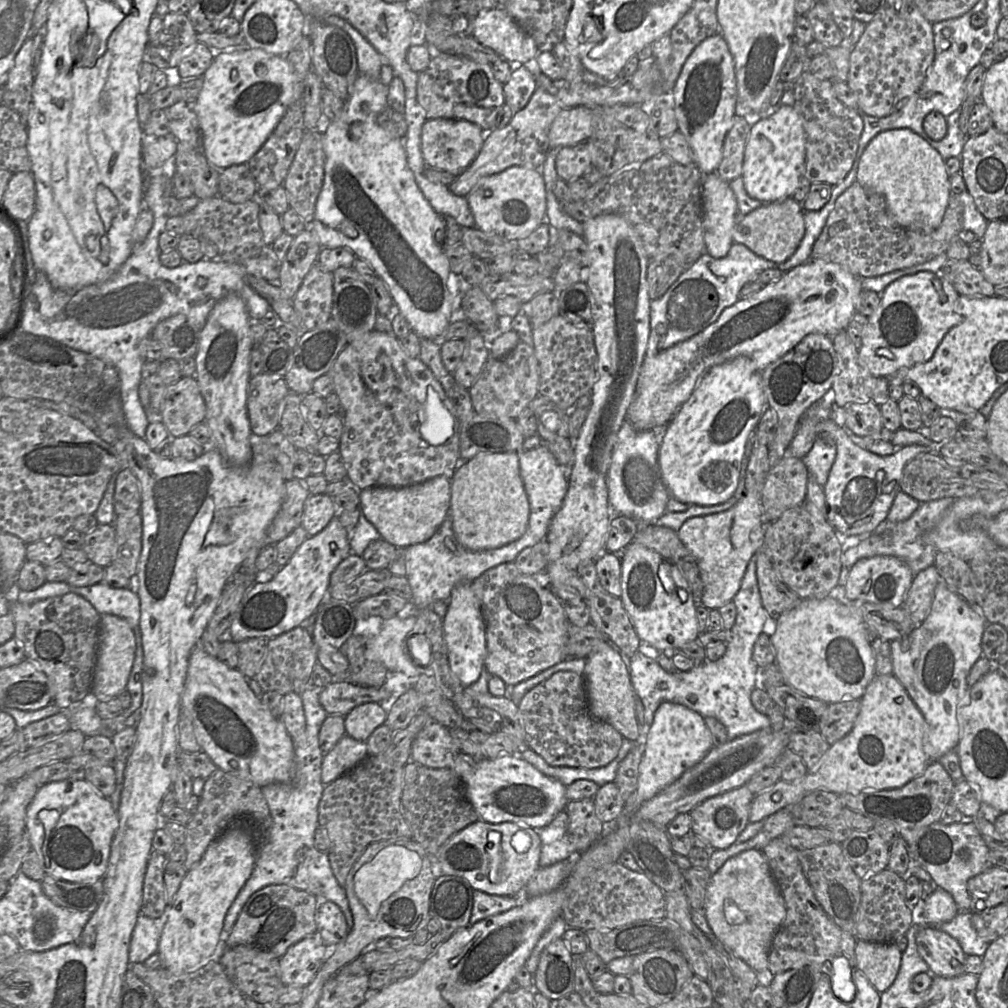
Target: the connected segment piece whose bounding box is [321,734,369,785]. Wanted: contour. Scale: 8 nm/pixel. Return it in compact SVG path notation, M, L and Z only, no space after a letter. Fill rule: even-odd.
M345 734L325 753L321 766L321 780L328 785L352 770L369 756L366 741L358 741Z

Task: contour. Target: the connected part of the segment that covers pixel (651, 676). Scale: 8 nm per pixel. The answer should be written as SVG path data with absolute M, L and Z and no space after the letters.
M755 555L748 563L741 587L732 601L736 607L736 620L730 629L731 639L726 644L726 652L720 659L706 660L688 671L670 673L655 659L639 651L630 658L630 679L642 700L646 725L652 724L661 703L672 702L684 705L703 717L716 718L724 725L729 740L770 727L768 716L758 712L751 702L752 691L760 686L759 668L752 657L753 647L769 615L761 601Z

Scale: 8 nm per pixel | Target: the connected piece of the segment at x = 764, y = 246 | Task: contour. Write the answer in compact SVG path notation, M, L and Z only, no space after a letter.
M792 197L778 202L763 203L750 213L738 217L733 241L743 244L756 255L774 263L783 263L797 250L805 234L802 204Z

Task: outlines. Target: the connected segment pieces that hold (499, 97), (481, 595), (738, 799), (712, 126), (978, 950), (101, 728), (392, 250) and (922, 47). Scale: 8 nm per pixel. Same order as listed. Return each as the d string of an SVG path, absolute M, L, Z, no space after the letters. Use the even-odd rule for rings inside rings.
M432 51L428 67L419 73L417 100L426 111L427 119L466 120L489 132L496 126L496 118L505 103L505 96L503 84L494 77L491 64L465 56Z
M515 562L493 567L472 581L471 587L480 601L486 623L487 655L485 668L492 676L500 677L508 686L514 686L564 660L567 629L570 623L561 600L549 586L549 577L543 574L523 574Z
M744 784L707 798L689 812L691 830L705 840L708 846L713 849L728 848L736 842L740 833L749 823L749 809L754 797L755 795Z
M720 32L703 40L687 58L670 94L670 101L675 110L678 131L684 135L694 152L695 165L703 175L715 173L722 160L725 136L733 123L735 115L741 111L738 103L734 59L726 40Z
M958 913L951 921L934 926L956 939L963 952L983 957L989 944L981 938L971 922L972 913Z
M90 692L83 700L62 709L67 715L70 730L79 730L86 737L96 735L112 735L106 728L106 722L96 712L99 699Z
M359 74L354 83L352 94L344 103L342 113L338 118L329 122L323 133L326 155L323 185L316 201L314 219L311 224L307 225L316 234L322 248L346 247L356 257L364 259L372 266L377 276L387 286L393 298L394 308L405 317L411 331L419 335L420 338L441 340L444 331L451 322L451 318L459 316L459 310L455 309L455 281L458 276L454 276L451 272L449 261L443 251L445 225L443 217L432 208L416 183L414 174L408 165L404 140L393 136L390 110L394 109L388 103L388 86L384 85L379 79L374 80Z
M915 5L909 12L897 14L892 8L886 6L871 22L866 24L858 43L851 48L846 83L857 97L858 111L861 114L881 118L902 108L921 87L934 57L932 23L921 14L919 8Z

